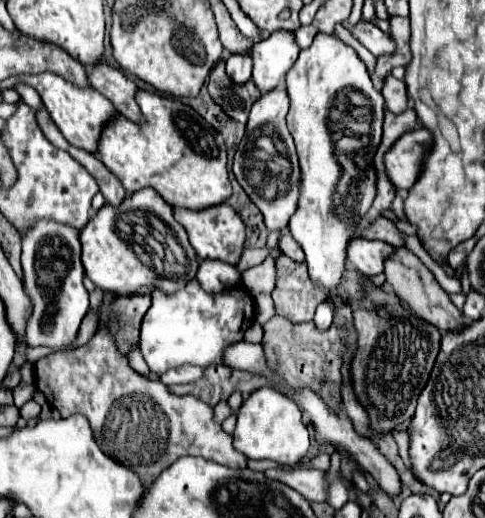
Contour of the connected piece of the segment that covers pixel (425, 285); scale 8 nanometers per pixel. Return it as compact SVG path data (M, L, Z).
M395 248L395 254L385 262L387 282L393 286L399 300L409 306L411 312L419 314L423 320L437 326L441 332L459 332L465 324L465 316L459 308L453 306L447 292L437 284L435 276L425 268L425 264L407 248Z

